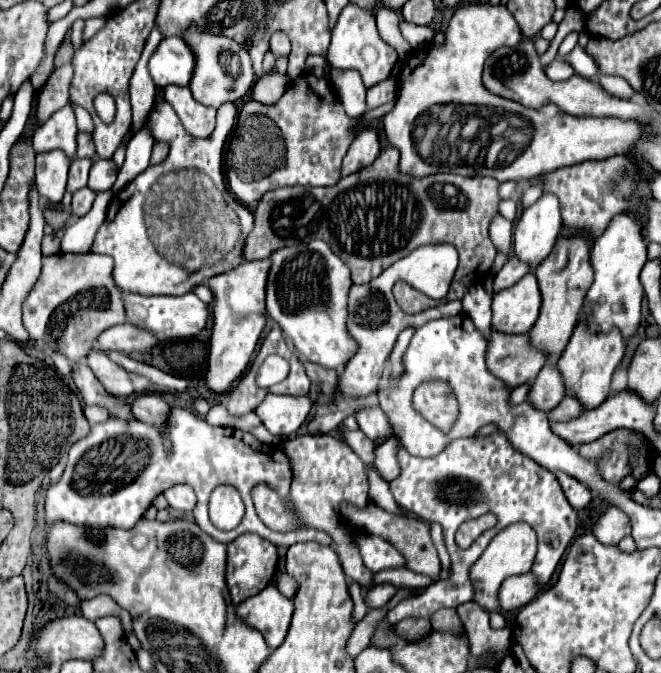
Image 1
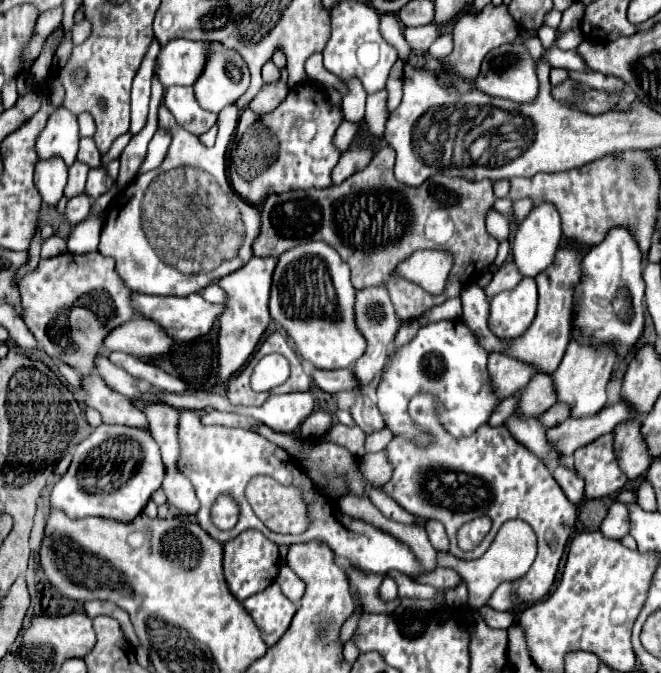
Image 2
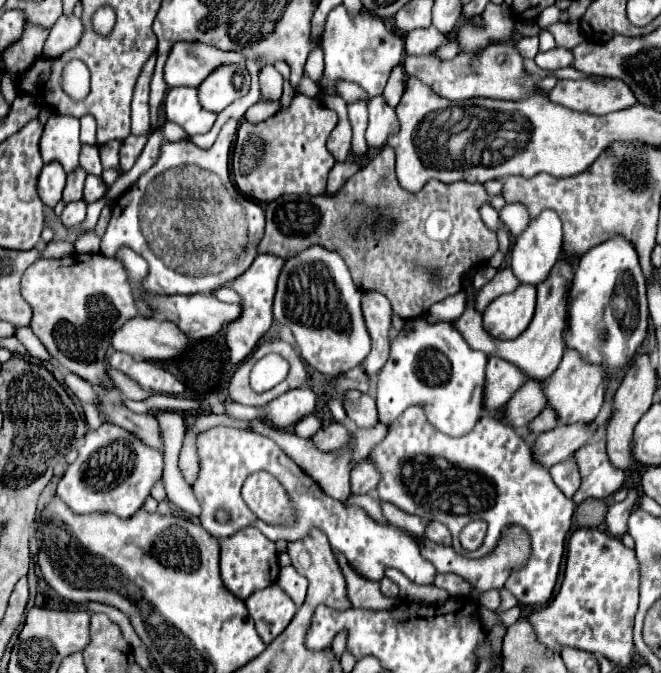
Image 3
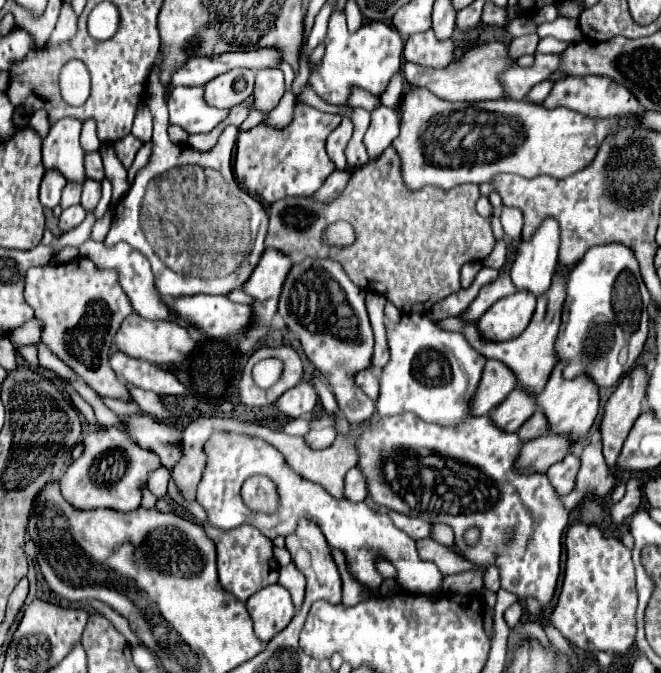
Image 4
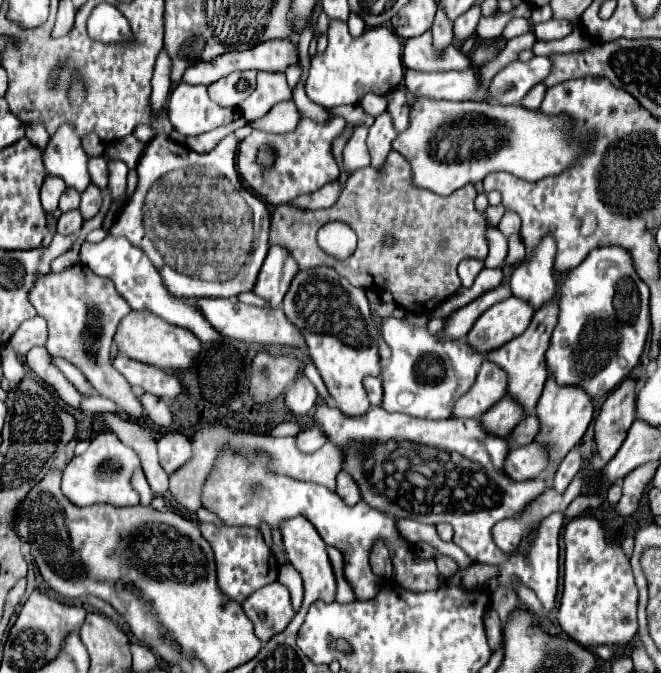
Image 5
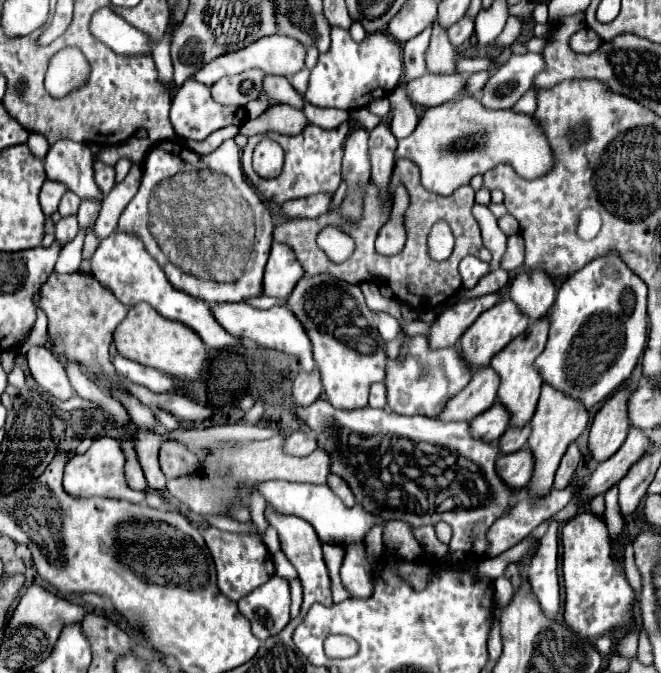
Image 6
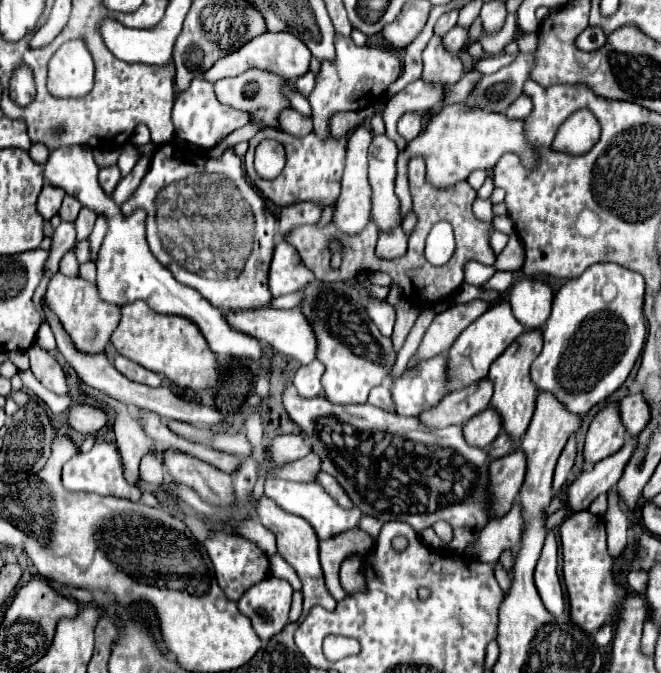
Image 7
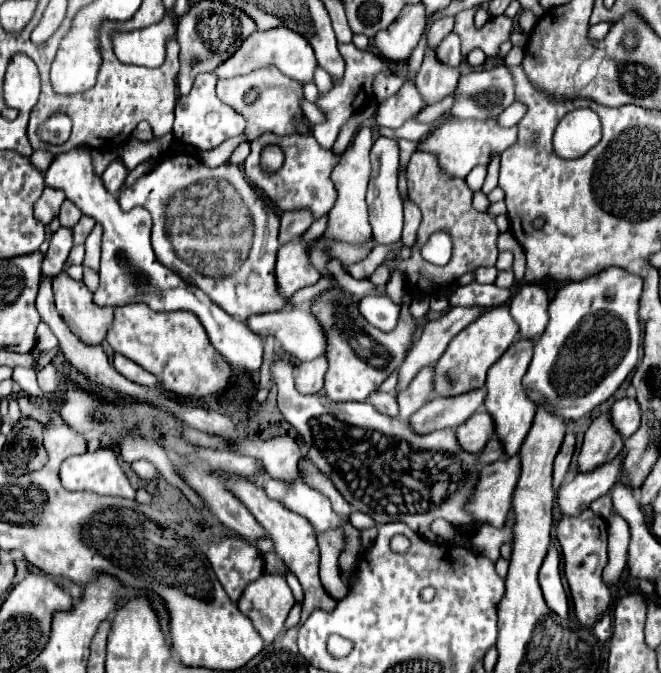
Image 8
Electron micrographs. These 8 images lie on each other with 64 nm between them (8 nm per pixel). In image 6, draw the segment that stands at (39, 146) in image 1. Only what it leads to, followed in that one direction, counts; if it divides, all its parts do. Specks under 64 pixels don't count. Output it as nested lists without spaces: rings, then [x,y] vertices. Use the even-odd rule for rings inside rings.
[[[58,140],[44,158],[46,178],[62,182],[82,200],[102,202],[102,192],[94,182],[94,154],[86,144]]]

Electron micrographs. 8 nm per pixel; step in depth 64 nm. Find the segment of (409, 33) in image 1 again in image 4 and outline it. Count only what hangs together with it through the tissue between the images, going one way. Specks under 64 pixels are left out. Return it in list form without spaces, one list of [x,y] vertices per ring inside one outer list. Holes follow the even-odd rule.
[[[432,30],[422,34],[412,34],[404,46],[404,60],[414,62],[428,68],[446,68],[450,62],[456,62],[454,48],[446,48],[444,44],[436,44],[436,36]]]

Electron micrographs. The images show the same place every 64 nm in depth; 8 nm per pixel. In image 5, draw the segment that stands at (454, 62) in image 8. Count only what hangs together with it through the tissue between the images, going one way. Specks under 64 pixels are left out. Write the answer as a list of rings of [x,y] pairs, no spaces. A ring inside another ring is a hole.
[[[472,6],[468,12],[464,12],[460,18],[454,20],[454,26],[452,26],[454,38],[462,42],[468,36],[472,36],[478,26],[478,20],[480,20],[480,6]]]

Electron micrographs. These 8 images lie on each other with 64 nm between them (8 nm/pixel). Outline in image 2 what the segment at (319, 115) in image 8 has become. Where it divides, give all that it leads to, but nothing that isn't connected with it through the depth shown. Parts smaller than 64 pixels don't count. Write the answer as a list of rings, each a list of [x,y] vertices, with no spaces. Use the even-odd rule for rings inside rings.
[[[266,62],[264,68],[262,68],[262,78],[264,78],[264,84],[274,84],[280,80],[280,70],[274,66],[274,62]]]

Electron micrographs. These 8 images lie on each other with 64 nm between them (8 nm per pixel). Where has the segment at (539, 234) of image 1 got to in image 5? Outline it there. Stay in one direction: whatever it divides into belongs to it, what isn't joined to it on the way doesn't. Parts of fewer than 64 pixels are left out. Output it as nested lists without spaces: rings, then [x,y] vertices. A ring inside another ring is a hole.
[[[544,236],[530,260],[522,260],[510,278],[512,296],[528,302],[534,310],[542,308],[556,296],[554,284],[554,256],[556,242],[552,236]]]

